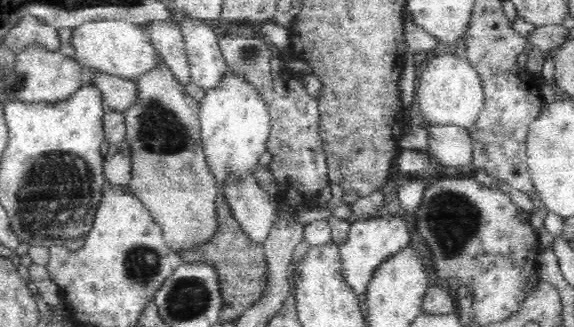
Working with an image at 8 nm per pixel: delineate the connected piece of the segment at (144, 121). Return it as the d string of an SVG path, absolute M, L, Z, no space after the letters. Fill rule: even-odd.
M154 51L153 61L155 62L151 68L136 77L141 92L138 105L134 105L125 112L126 140L132 144L131 173L128 184L130 191L144 202L148 211L152 213L153 220L162 229L161 237L165 247L181 258L182 253L208 243L218 233L220 218L216 211L216 199L220 193L219 183L204 153L199 102L187 96L184 88L176 84L171 69L160 53Z

